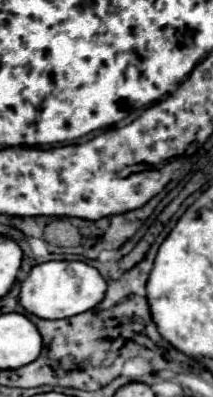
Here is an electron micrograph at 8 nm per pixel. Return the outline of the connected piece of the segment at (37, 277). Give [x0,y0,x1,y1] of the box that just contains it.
[19,262,107,320]

